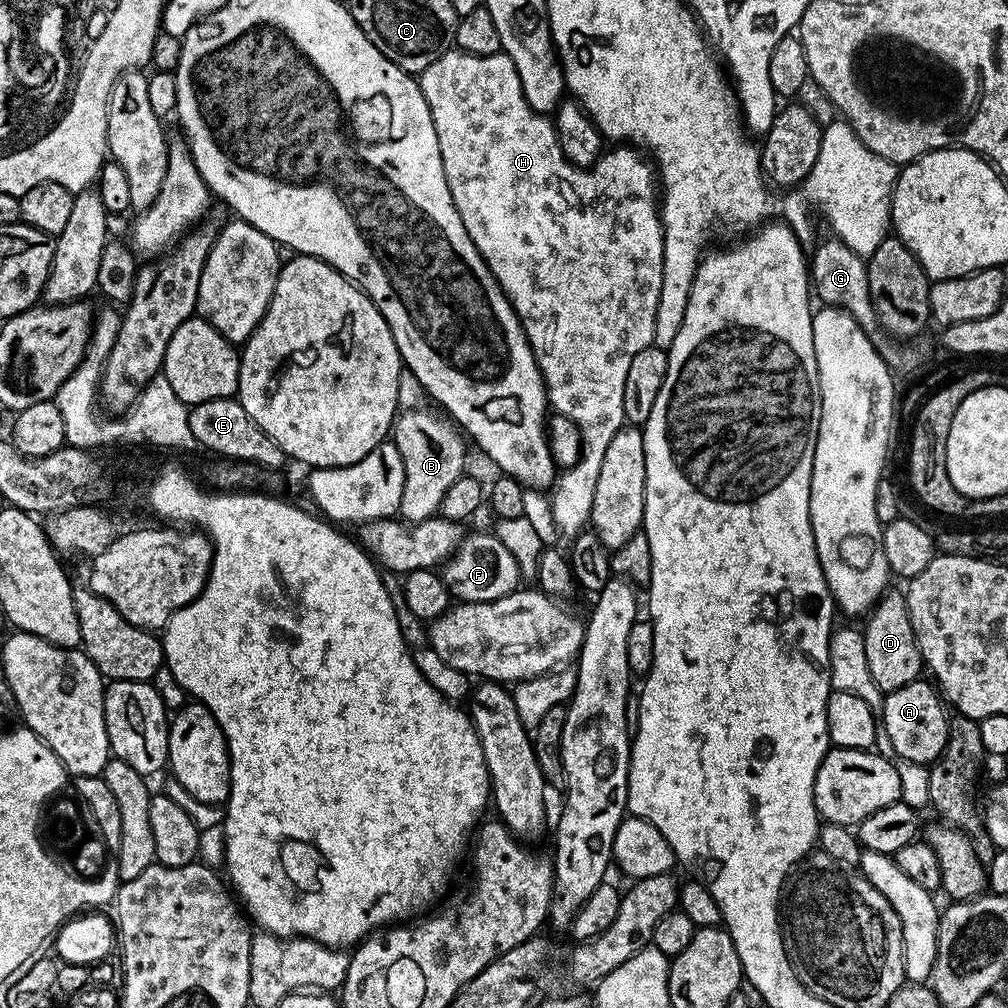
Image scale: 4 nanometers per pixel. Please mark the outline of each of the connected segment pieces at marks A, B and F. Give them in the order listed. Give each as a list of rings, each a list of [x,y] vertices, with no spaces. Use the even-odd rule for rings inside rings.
[[[924,678],[915,680],[906,686],[902,686],[902,690],[894,690],[884,696],[882,726],[890,736],[890,742],[893,743],[896,755],[901,761],[931,766],[936,763],[937,758],[939,758],[942,754],[942,750],[946,746],[946,738],[948,737],[948,721],[950,716],[949,713],[944,713],[946,704],[942,699],[941,693],[937,691],[931,683],[928,685],[926,680],[927,679]]]
[[[419,406],[408,411],[401,411],[390,433],[391,443],[396,444],[398,454],[402,454],[405,474],[399,515],[409,525],[433,519],[440,509],[446,490],[450,490],[450,486],[454,486],[454,482],[458,482],[458,478],[466,472],[464,468],[465,437],[461,435],[457,425],[451,419],[445,418],[439,411],[427,412],[425,408]]]
[[[488,530],[469,531],[455,552],[444,561],[442,575],[444,584],[448,587],[449,597],[465,604],[490,602],[503,596],[508,597],[522,584],[518,562],[515,561],[514,555],[510,554],[499,538]]]

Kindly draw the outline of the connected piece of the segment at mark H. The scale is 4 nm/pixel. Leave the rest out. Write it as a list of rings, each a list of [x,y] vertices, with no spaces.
[[[449,50],[441,54],[424,72],[419,73],[420,89],[426,98],[426,106],[430,106],[430,118],[434,118],[434,130],[438,134],[438,150],[442,158],[442,166],[446,174],[446,182],[450,190],[450,198],[454,198],[454,206],[462,218],[462,226],[466,226],[466,234],[474,242],[478,254],[486,262],[486,266],[494,274],[500,284],[504,297],[516,311],[522,330],[532,347],[532,353],[544,379],[544,388],[548,391],[548,402],[551,411],[557,416],[572,420],[580,432],[580,459],[563,469],[557,475],[551,489],[552,520],[556,528],[567,538],[575,538],[579,532],[585,531],[592,514],[594,502],[594,486],[598,486],[598,474],[602,471],[602,457],[606,455],[606,446],[610,446],[610,438],[625,427],[624,407],[622,406],[622,390],[626,390],[626,374],[630,371],[630,358],[638,354],[638,350],[646,350],[654,344],[654,318],[658,314],[658,294],[662,294],[662,258],[664,257],[664,227],[660,221],[660,202],[658,199],[658,176],[643,151],[632,146],[612,146],[589,168],[575,168],[562,154],[562,146],[558,146],[555,123],[545,113],[535,112],[526,102],[526,94],[522,94],[522,82],[518,78],[518,70],[514,70],[514,62],[505,52],[495,52],[489,56],[476,56],[472,52]]]

